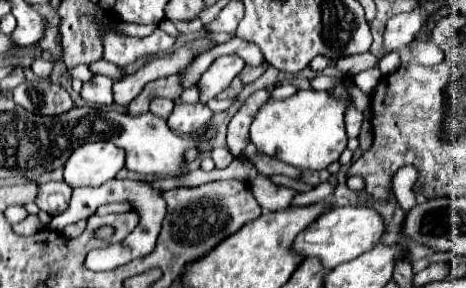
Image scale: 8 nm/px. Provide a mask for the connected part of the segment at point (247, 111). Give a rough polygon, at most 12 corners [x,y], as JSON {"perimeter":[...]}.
{"perimeter":[[266,90],[246,98],[228,124],[228,150],[240,158]]}

